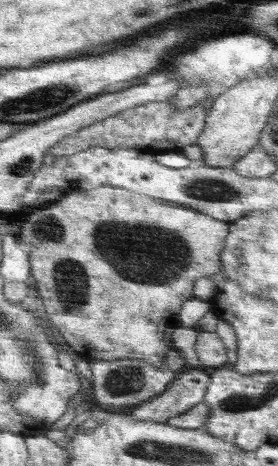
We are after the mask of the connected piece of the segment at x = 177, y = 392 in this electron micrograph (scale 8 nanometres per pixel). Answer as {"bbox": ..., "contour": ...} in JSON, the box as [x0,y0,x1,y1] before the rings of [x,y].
{"bbox":[108,368,210,423],"contour":[[[190,368],[180,375],[157,399],[141,403],[138,407],[108,410],[130,415],[138,421],[164,423],[170,417],[182,415],[190,407],[203,402],[210,382],[210,370]]]}

